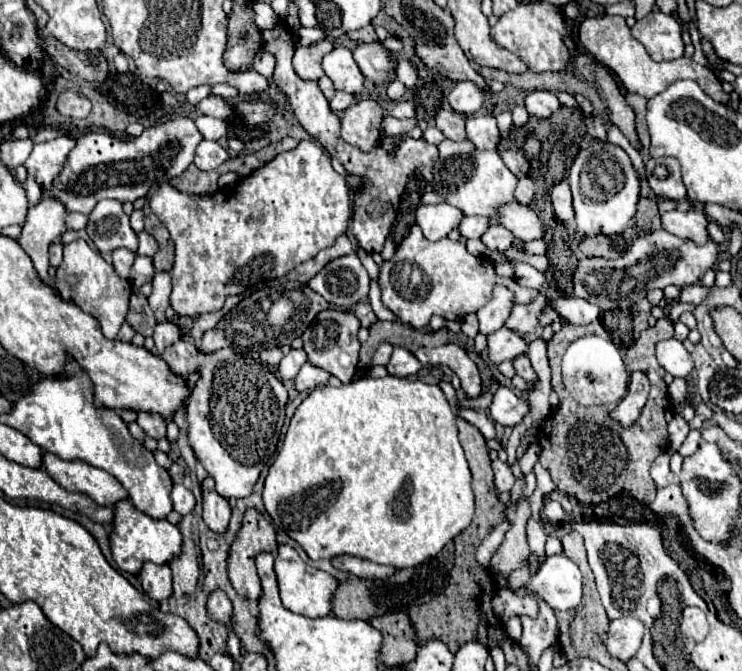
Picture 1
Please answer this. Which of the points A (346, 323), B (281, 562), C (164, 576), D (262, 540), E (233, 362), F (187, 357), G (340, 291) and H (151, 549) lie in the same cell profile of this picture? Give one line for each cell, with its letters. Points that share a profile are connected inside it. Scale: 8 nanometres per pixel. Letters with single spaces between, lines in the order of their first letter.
A
B
C
D
E F
G
H

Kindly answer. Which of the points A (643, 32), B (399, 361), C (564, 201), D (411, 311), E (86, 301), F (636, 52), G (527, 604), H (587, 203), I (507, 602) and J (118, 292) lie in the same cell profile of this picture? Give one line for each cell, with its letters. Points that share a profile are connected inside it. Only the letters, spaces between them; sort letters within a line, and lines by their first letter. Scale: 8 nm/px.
A
B
C
D
E J
F
G I
H

